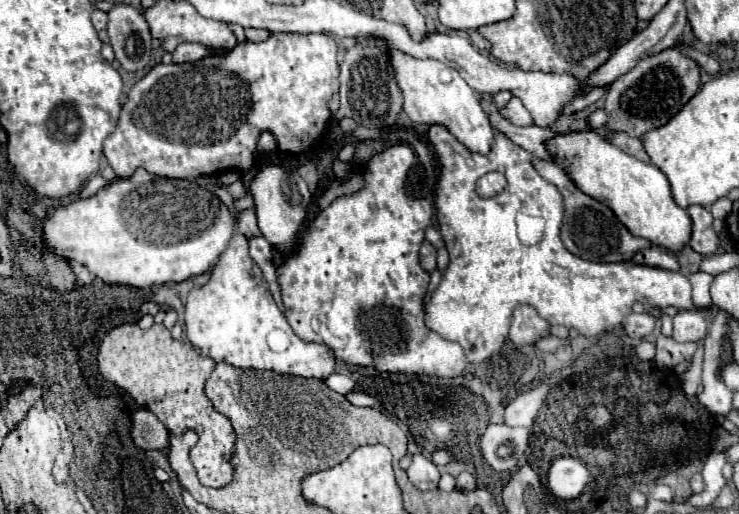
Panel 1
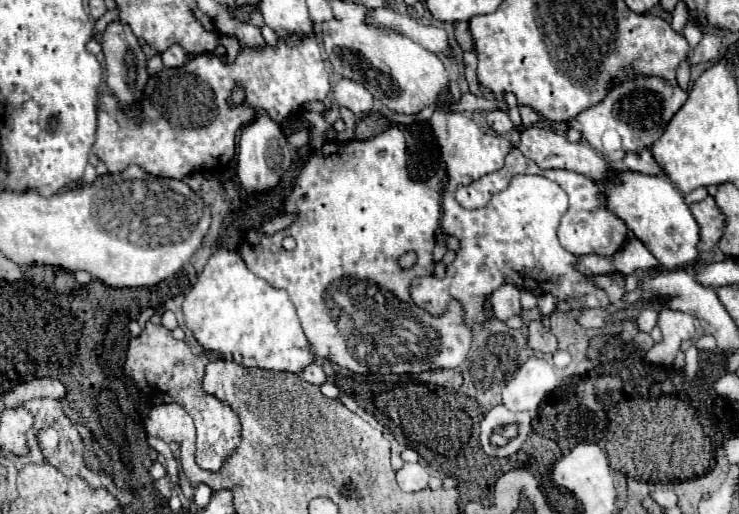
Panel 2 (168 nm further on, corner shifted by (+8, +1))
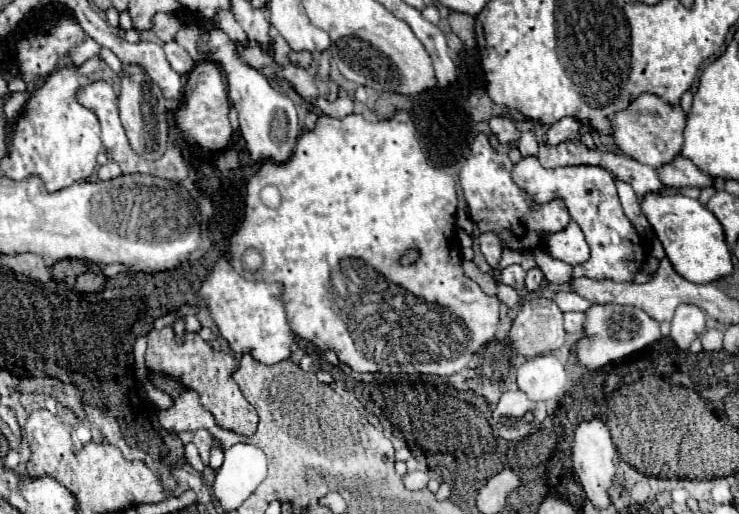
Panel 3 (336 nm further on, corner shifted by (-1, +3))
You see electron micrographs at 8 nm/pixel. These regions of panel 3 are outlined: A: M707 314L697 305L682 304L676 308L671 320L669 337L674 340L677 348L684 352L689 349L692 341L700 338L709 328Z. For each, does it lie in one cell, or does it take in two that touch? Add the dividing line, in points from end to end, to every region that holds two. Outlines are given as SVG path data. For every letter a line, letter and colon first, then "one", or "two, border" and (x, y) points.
A: one

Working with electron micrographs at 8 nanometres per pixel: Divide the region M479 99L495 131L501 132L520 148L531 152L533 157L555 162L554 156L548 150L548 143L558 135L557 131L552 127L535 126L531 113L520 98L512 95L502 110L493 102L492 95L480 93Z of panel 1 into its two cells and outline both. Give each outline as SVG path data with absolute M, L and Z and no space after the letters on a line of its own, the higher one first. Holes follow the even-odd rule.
M480 93L479 99L495 131L501 132L520 148L531 152L533 157L555 162L554 156L548 150L548 143L555 138L555 135L558 135L557 131L554 131L552 127L540 127L535 124L527 127L515 125L501 116L492 95Z
M512 95L505 107L500 110L500 113L503 118L515 125L524 127L533 125L531 113L527 111L520 98L516 98L515 95Z

